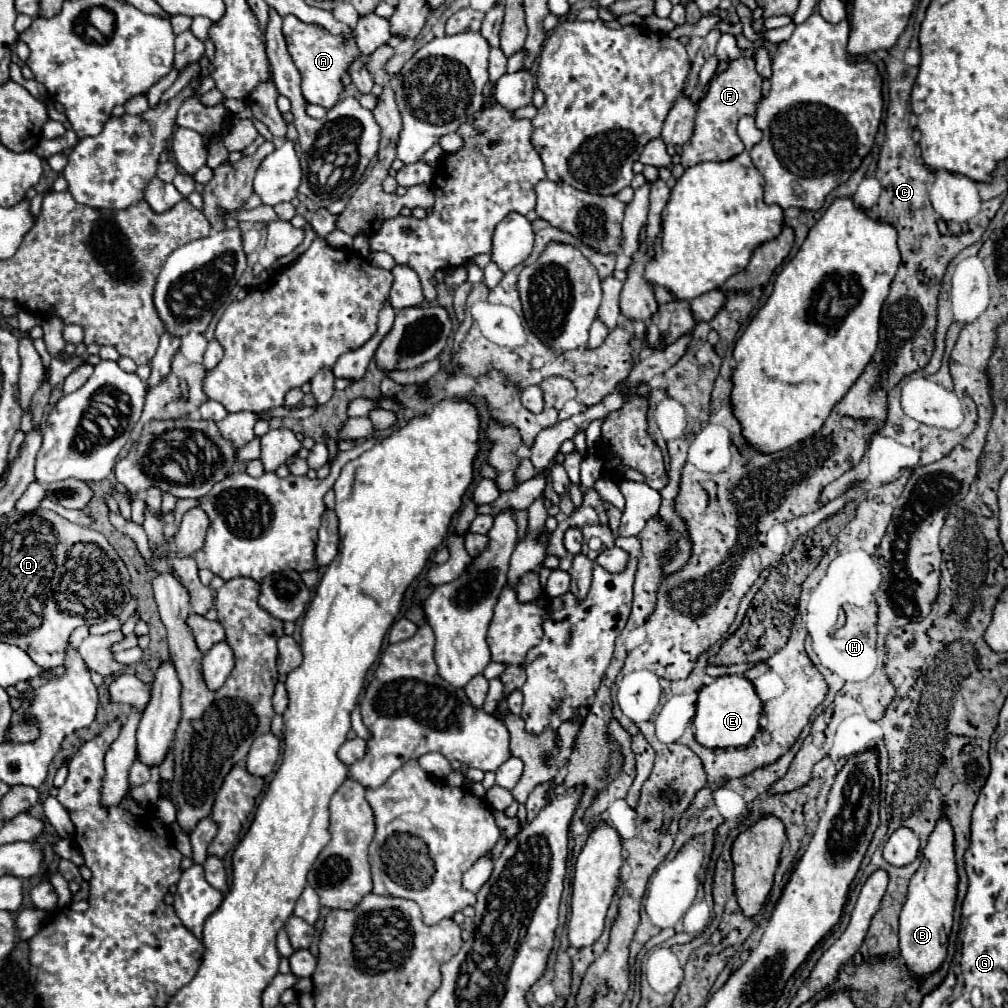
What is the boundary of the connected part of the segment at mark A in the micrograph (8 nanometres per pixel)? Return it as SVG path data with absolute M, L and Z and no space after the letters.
M285 16L283 18L283 36L287 42L287 50L295 62L295 66L301 72L303 78L303 96L309 104L319 104L323 108L335 106L339 100L339 94L343 92L341 86L341 74L347 70L349 62L359 56L359 50L355 46L353 38L341 38L329 34L325 28L315 26L315 24L305 24L295 16Z

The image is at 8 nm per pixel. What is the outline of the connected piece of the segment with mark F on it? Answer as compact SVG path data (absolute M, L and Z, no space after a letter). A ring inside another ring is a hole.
M737 58L729 62L725 72L721 72L709 82L707 94L699 102L693 138L681 150L681 164L685 168L695 166L705 160L725 162L745 150L737 134L737 120L745 114L755 112L755 104L761 100L761 80L763 78L757 74L753 58Z

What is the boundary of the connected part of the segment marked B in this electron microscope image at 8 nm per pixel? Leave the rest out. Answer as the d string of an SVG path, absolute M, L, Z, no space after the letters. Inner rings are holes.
M941 806L941 816L935 822L935 828L923 850L923 860L919 870L909 882L907 900L899 918L899 954L917 976L927 976L935 972L947 954L947 940L953 924L953 910L957 900L957 864L955 864L955 834L953 826L945 814L947 806Z

